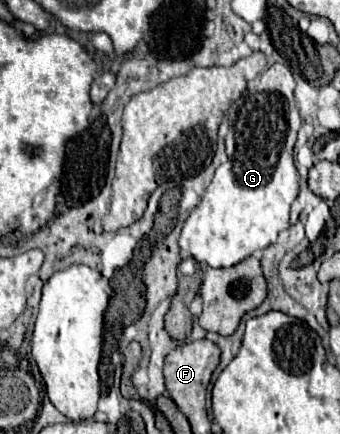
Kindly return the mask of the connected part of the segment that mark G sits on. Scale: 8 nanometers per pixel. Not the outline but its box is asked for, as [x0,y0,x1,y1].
[179,64,301,268]

